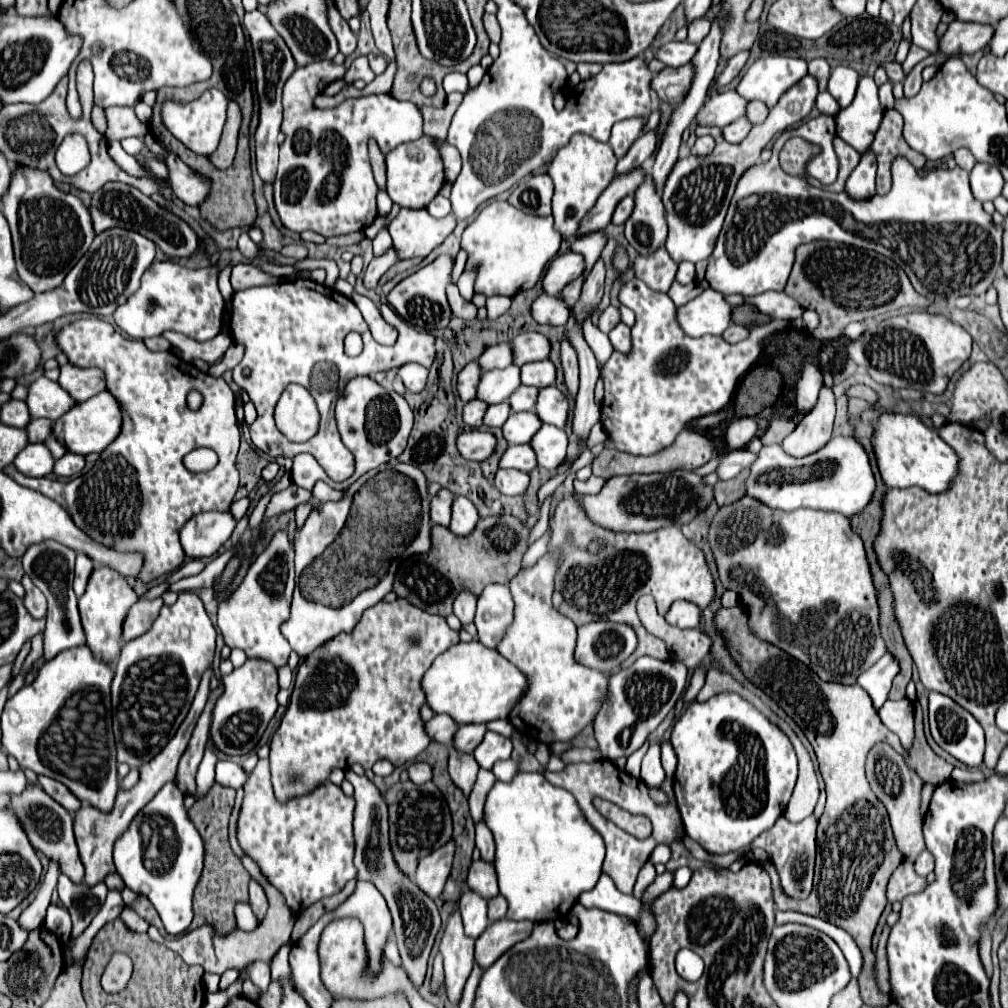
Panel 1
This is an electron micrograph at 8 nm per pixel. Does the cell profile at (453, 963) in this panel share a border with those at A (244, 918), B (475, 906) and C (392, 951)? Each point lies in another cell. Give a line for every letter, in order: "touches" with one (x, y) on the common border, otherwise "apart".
A: apart
B: touches (462, 926)
C: apart

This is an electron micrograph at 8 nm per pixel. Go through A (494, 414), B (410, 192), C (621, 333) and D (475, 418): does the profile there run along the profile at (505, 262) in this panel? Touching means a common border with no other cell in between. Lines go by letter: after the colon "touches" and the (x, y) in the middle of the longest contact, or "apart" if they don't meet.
A: apart
B: apart
C: apart
D: apart

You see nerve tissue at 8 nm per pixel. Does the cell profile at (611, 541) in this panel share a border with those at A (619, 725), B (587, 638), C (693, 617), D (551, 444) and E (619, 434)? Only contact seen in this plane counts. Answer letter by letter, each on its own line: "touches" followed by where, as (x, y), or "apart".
A: touches (647, 655)
B: touches (621, 623)
C: touches (683, 599)
D: apart
E: apart

